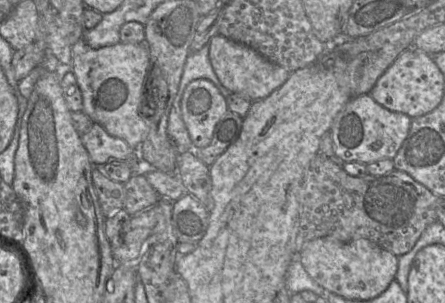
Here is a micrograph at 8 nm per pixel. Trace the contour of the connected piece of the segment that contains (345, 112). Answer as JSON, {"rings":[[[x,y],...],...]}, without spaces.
{"rings":[[[369,93],[353,97],[336,115],[329,131],[335,157],[344,162],[363,164],[385,158],[393,159],[408,136],[411,121],[408,115],[383,107]]]}

